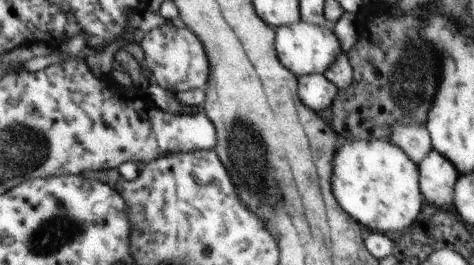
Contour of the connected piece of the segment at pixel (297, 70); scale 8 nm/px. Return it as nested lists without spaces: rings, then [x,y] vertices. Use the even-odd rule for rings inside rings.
[[[299,21],[276,27],[274,30],[276,34],[274,46],[277,58],[284,68],[288,68],[288,71],[297,78],[313,73],[324,75],[328,66],[332,64],[332,60],[336,60],[336,56],[343,52],[331,26],[316,26],[316,24]]]

